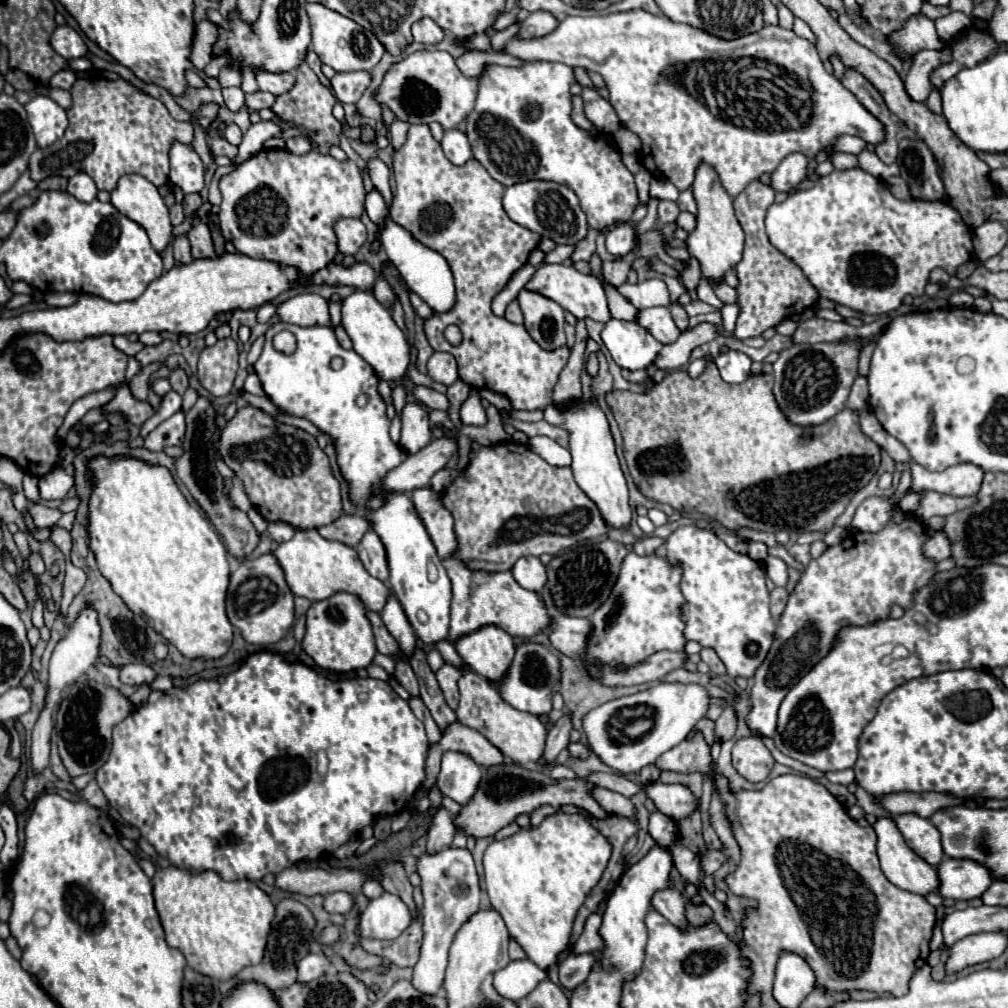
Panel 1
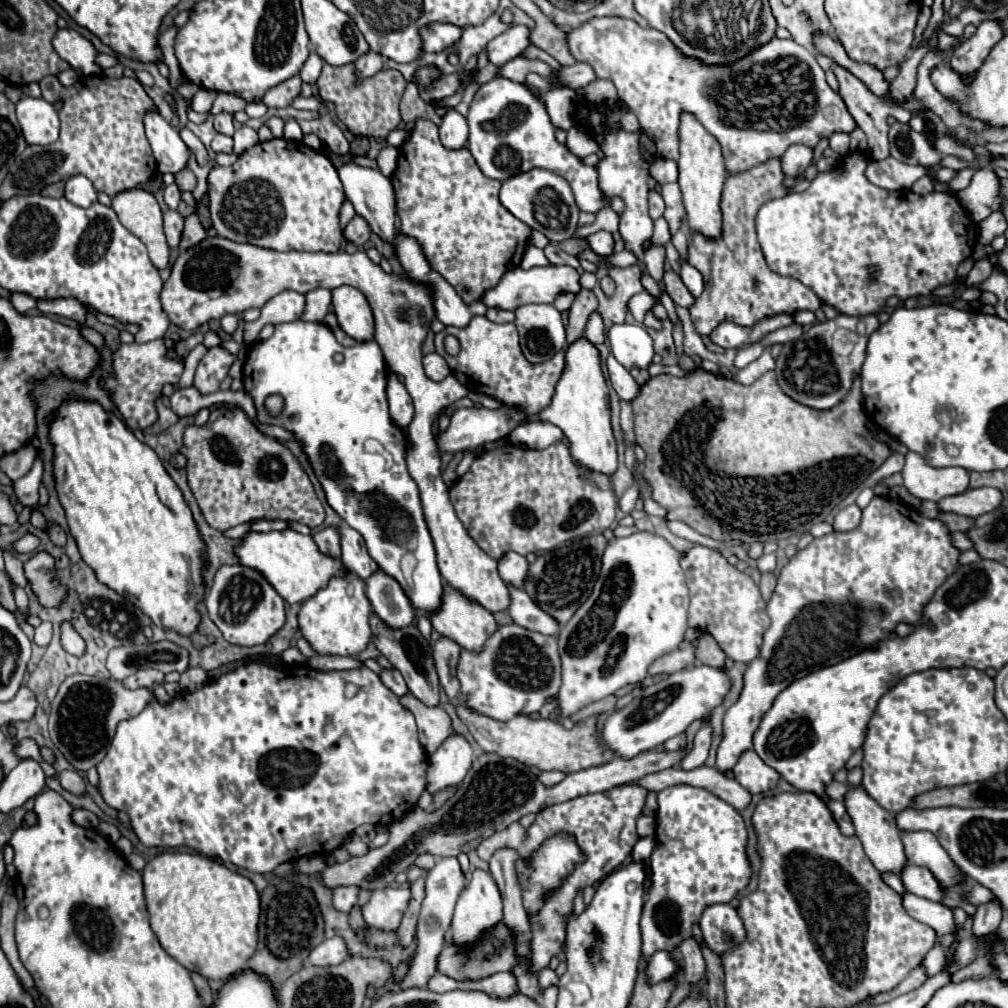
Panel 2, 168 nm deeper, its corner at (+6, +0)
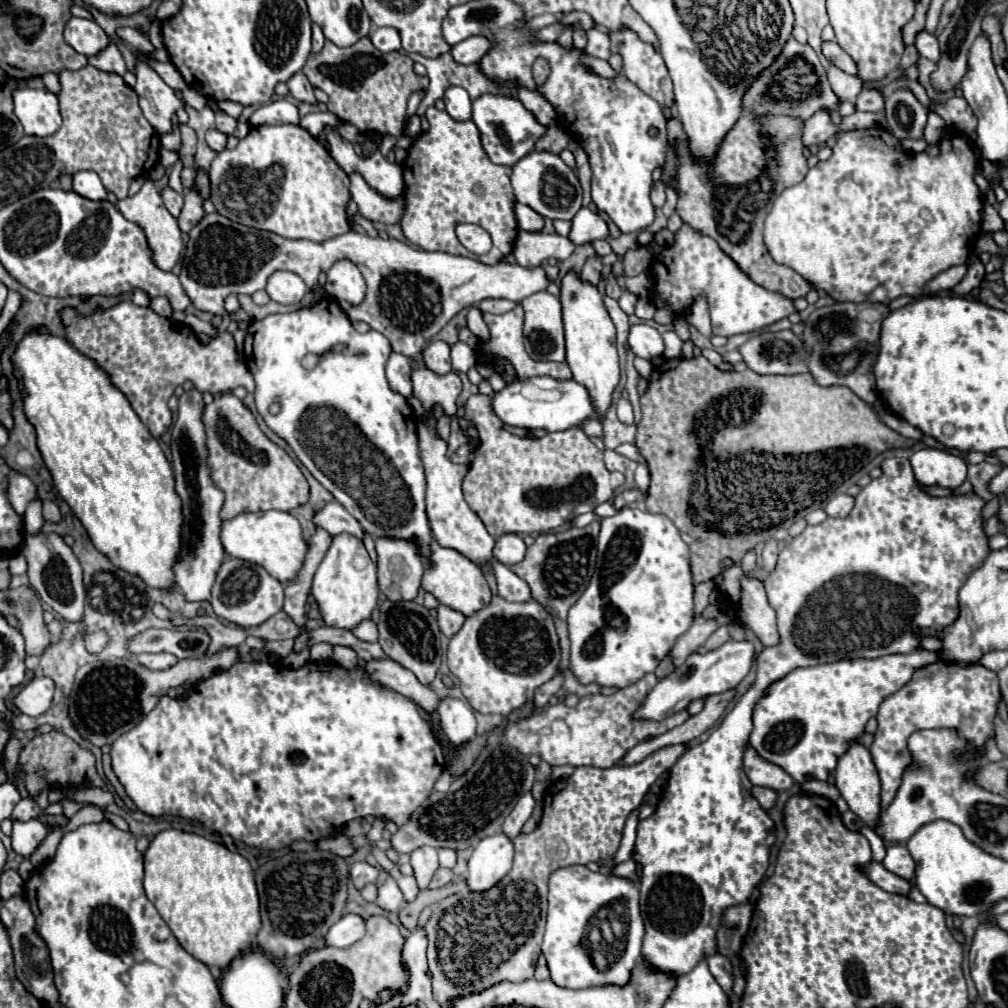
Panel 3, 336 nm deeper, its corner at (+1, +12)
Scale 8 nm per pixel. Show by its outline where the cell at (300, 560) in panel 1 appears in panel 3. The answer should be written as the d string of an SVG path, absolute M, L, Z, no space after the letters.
M241 512L239 516L231 520L221 522L221 542L225 552L231 558L247 560L253 564L263 566L273 578L279 582L287 582L295 578L295 574L301 568L301 562L305 560L307 542L301 538L301 526L297 518L293 518L287 512Z

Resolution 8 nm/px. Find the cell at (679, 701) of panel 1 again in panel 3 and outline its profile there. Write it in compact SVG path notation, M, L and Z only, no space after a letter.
M729 640L727 644L719 646L717 650L711 650L707 654L691 654L687 662L675 672L663 680L645 696L641 708L635 712L637 718L647 720L663 720L683 708L689 706L695 698L705 698L711 694L721 694L729 688L735 688L751 670L751 664L755 660L755 646L749 640Z

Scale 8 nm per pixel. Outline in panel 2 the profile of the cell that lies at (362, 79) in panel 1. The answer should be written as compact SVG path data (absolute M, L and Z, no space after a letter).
M372 50L366 52L364 56L360 56L360 58L354 62L356 72L358 72L358 80L370 78L370 76L374 76L376 72L380 72L380 70L382 70L382 62L384 62L384 58L382 58L380 54L372 52Z

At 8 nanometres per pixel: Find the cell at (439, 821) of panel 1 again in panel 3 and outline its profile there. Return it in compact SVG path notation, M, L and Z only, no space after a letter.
M423 846L423 848L417 848L415 852L409 854L409 864L413 868L413 876L419 884L419 888L427 888L433 874L437 872L439 868L439 860L437 860L437 850L435 848L429 848L429 846Z

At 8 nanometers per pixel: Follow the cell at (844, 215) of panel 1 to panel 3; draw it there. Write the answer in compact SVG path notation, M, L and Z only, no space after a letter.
M857 128L857 130L839 132L831 158L813 166L807 172L807 176L803 178L803 182L783 190L777 196L773 210L769 212L769 216L765 220L765 246L777 264L789 266L797 274L801 274L805 280L809 280L809 284L813 288L825 290L835 302L883 302L883 304L889 304L891 300L895 300L897 296L903 296L903 294L921 296L923 286L929 280L933 280L937 274L949 270L951 266L965 264L965 260L969 258L969 252L971 252L971 240L975 244L975 240L981 232L983 194L975 184L975 174L979 168L979 152L975 148L977 148L975 142L967 134L963 134L955 128L945 130L943 138L939 140L937 156L929 156L925 152L919 152L919 154L905 152L901 148L901 142L895 140L895 136L891 136L885 128L861 128L861 130Z

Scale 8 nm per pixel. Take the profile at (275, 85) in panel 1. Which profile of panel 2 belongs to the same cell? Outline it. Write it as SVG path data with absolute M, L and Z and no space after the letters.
M292 76L290 80L266 90L262 102L266 106L274 106L274 108L282 108L282 106L288 106L298 94L300 94L300 86L302 86L302 80L300 76Z

